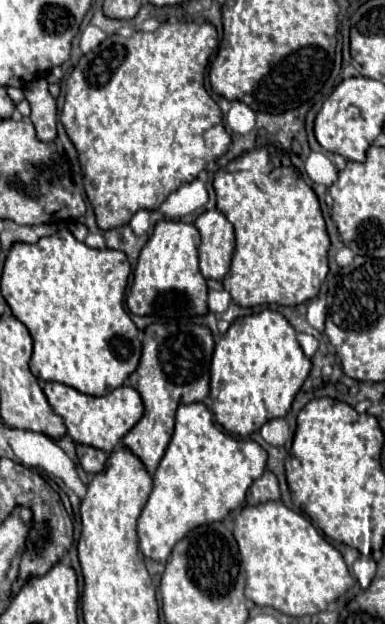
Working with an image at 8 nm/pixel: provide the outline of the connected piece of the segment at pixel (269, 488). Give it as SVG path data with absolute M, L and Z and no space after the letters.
M268 470L258 480L254 480L254 484L248 488L248 494L246 494L248 504L264 504L264 500L280 500L278 480Z

